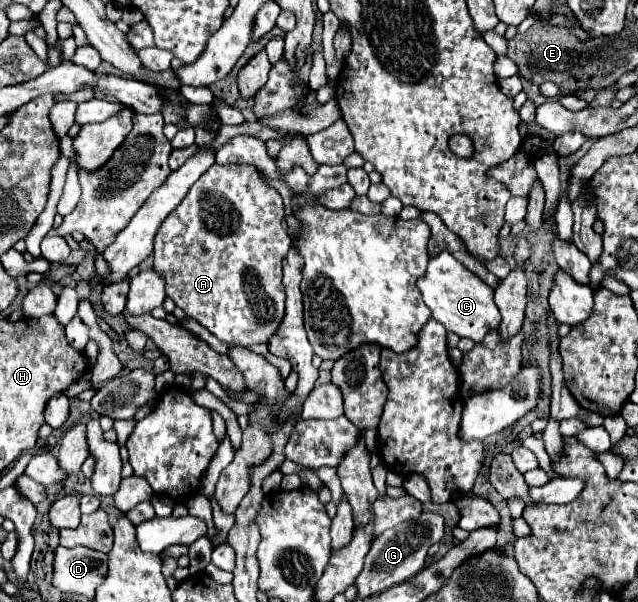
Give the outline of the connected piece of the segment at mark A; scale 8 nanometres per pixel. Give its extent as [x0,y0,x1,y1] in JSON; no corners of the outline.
[154,164,290,346]

